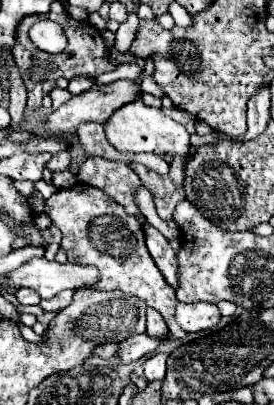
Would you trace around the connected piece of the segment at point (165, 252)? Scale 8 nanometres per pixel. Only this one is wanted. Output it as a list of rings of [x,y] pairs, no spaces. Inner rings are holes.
[[[147,224],[145,234],[147,234],[147,248],[149,248],[159,272],[177,290],[177,286],[179,286],[179,266],[177,266],[175,250],[169,246],[169,242],[163,238],[163,234],[159,230],[155,230],[151,224]]]

